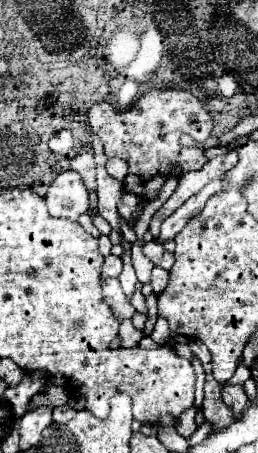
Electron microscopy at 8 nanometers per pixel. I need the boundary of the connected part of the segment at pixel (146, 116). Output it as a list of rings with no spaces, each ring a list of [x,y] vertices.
[[[148,88],[126,112],[118,112],[108,102],[100,102],[88,110],[88,122],[92,130],[104,140],[106,156],[118,156],[128,162],[128,176],[122,184],[124,192],[136,194],[144,202],[158,198],[158,192],[170,178],[174,166],[178,166],[180,174],[184,174],[190,170],[200,170],[208,162],[208,158],[204,156],[204,148],[186,148],[180,144],[182,134],[190,134],[194,142],[202,144],[204,140],[208,140],[214,128],[210,112],[188,90]]]

